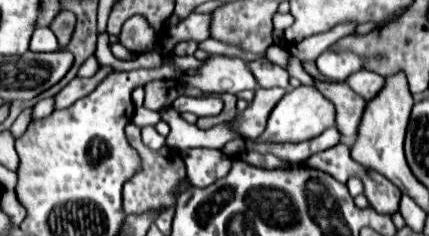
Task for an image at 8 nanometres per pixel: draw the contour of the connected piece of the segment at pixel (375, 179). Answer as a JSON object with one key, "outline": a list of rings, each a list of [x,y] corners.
{"outline":[[[364,173],[362,181],[364,181],[364,195],[370,201],[370,207],[374,207],[382,215],[398,213],[402,193],[396,185],[392,185],[386,177],[378,173]]]}

